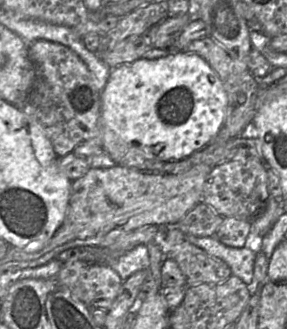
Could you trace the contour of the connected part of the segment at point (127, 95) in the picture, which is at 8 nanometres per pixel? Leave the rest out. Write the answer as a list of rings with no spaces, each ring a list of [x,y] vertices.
[[[179,51],[111,69],[100,95],[100,109],[99,135],[76,146],[73,153],[87,159],[108,153],[119,165],[146,171],[146,160],[179,161],[209,144],[224,124],[227,94],[218,74],[205,59],[193,52]]]

